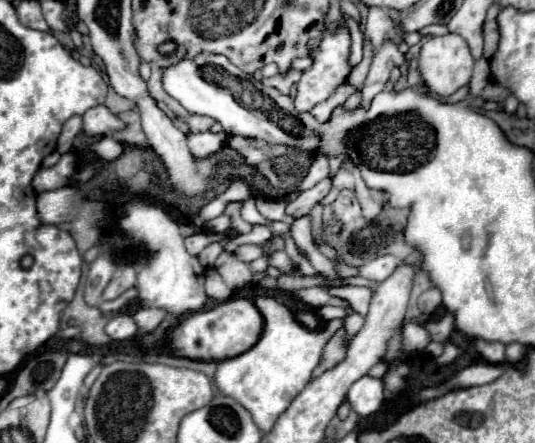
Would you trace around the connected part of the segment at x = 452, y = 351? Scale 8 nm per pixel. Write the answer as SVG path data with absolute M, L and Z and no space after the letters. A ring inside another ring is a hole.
M448 341L448 343L444 345L444 353L442 353L440 357L436 357L436 363L440 363L440 365L448 365L448 363L452 363L458 355L460 355L460 349Z

